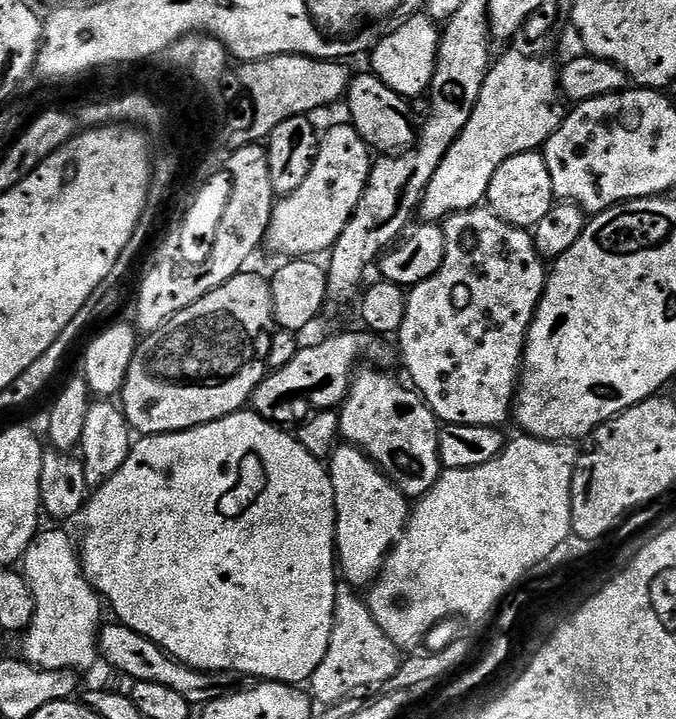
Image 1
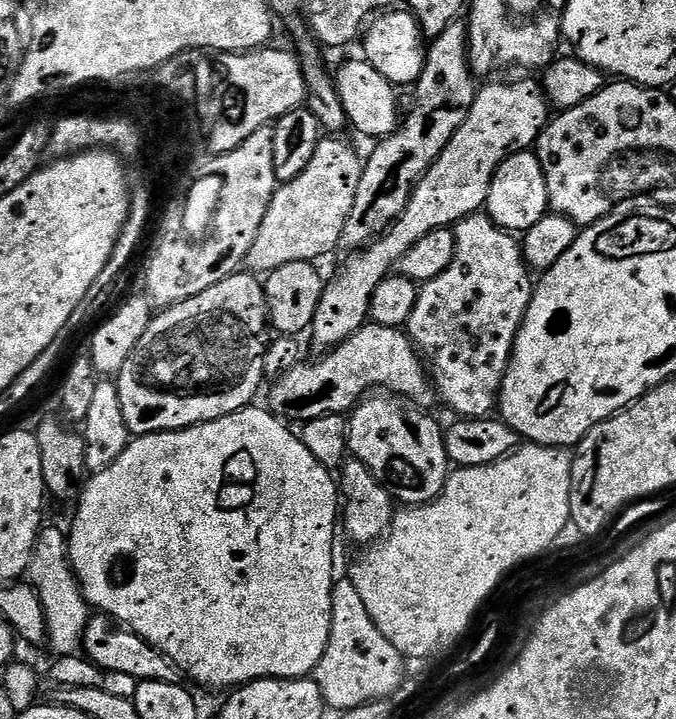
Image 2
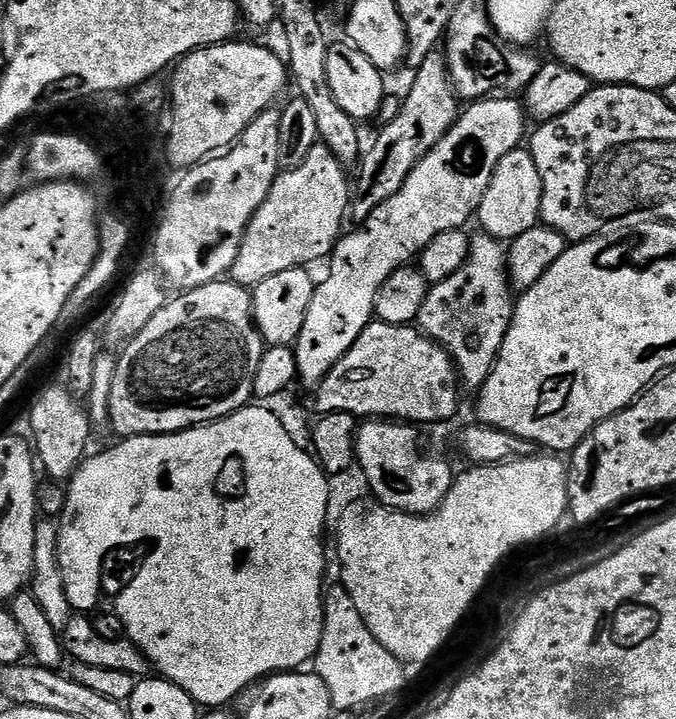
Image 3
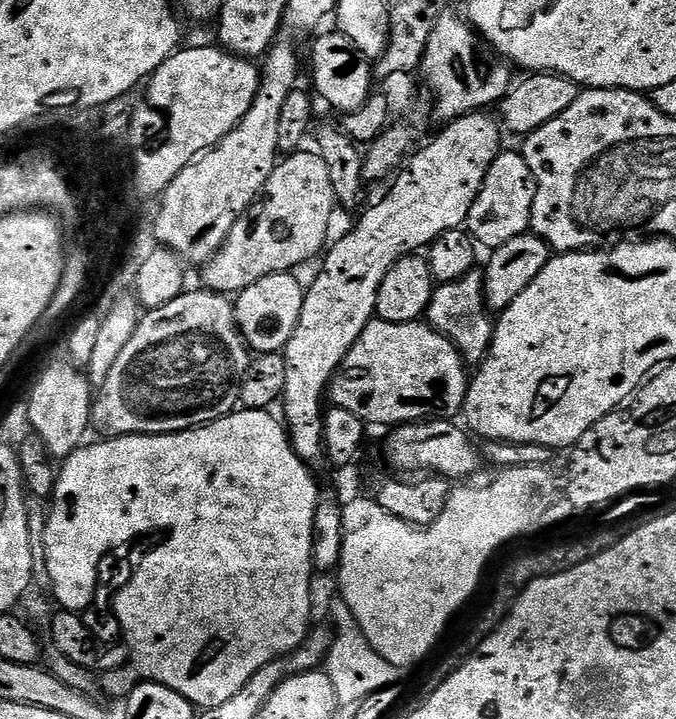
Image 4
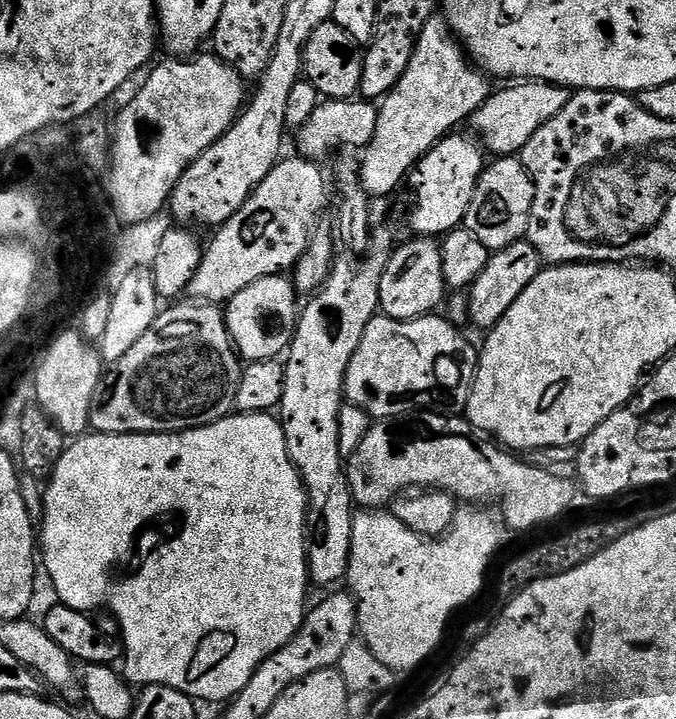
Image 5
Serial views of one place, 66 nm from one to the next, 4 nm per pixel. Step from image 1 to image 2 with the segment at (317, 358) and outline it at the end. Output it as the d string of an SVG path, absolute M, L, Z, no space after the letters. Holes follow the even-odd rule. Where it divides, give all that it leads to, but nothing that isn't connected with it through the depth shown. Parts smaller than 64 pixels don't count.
M365 323L353 336L321 356L324 357L317 364L302 362L275 380L266 401L269 412L280 414L288 407L300 422L326 414L348 414L361 403L367 388L385 388L385 393L416 406L424 406L428 399L433 399L434 389L425 361L401 329Z

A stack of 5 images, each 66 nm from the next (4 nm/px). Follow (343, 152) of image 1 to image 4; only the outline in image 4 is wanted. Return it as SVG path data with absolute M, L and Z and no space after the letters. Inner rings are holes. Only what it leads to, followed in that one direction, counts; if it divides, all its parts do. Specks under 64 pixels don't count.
M312 150L285 155L270 174L262 195L234 222L223 246L203 265L203 287L238 294L270 274L292 272L299 264L319 257L329 243L328 227L336 208L334 182L330 182L330 170L320 155Z

